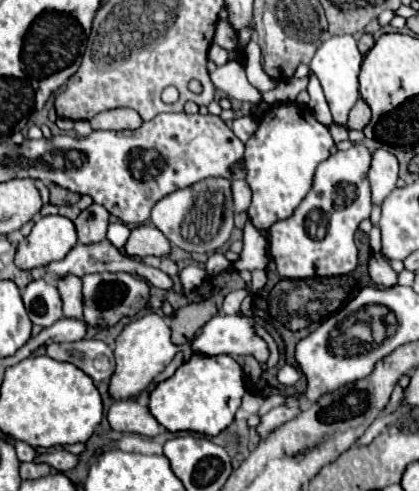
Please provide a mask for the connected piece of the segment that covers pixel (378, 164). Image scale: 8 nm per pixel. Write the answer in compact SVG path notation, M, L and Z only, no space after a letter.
M386 147L378 148L372 154L368 180L372 186L372 202L374 204L382 204L382 200L396 188L398 160Z

